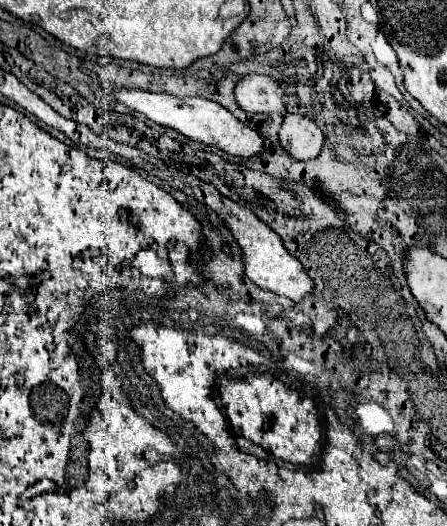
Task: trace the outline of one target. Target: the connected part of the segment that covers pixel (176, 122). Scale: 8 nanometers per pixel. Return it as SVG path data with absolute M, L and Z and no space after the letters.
M117 89L113 93L113 97L121 103L125 103L127 107L131 107L133 111L145 115L147 119L151 119L163 127L171 127L191 141L213 145L229 155L249 159L249 157L261 157L267 151L263 139L259 137L259 133L255 129L241 125L225 107L221 107L215 101L207 101L201 97L173 97L173 95L151 93L151 91L143 91L143 89Z

